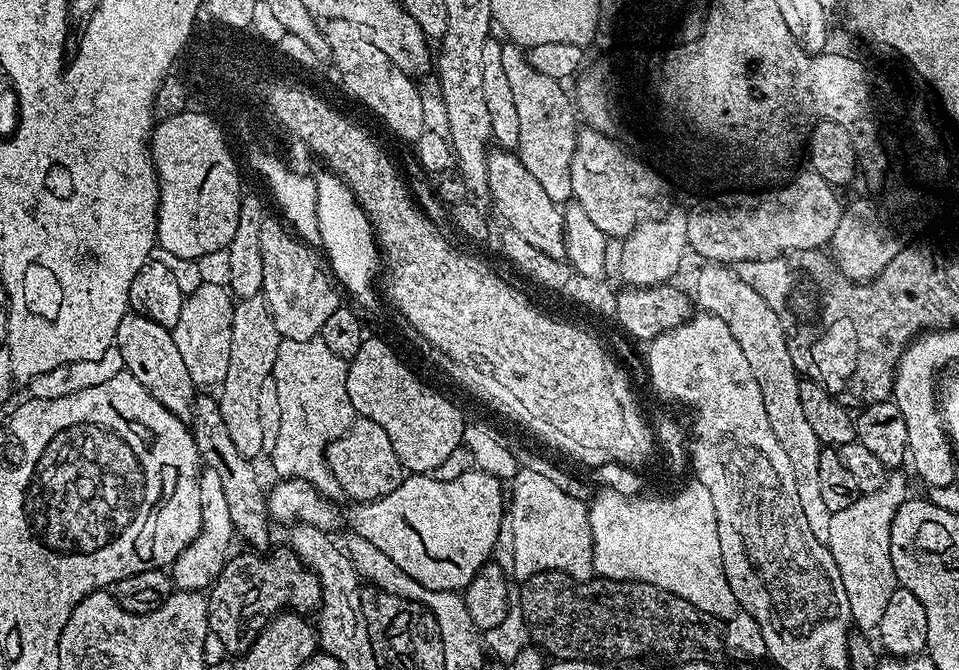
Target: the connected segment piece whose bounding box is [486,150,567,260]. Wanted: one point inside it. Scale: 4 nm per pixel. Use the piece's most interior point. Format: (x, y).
(519, 199)

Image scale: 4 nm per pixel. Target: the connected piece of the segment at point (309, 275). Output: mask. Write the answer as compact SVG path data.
M264 219L260 240L262 295L268 304L268 313L274 318L274 326L278 326L281 337L286 340L317 339L326 318L342 304L333 277L324 268L320 269L319 262L312 257L313 249L297 239L279 219Z

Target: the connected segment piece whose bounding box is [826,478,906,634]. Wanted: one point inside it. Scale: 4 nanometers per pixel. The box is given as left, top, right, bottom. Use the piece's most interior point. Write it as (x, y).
(859, 538)

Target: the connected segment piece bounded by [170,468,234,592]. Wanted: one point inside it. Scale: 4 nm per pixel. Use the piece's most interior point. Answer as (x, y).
(195, 570)

